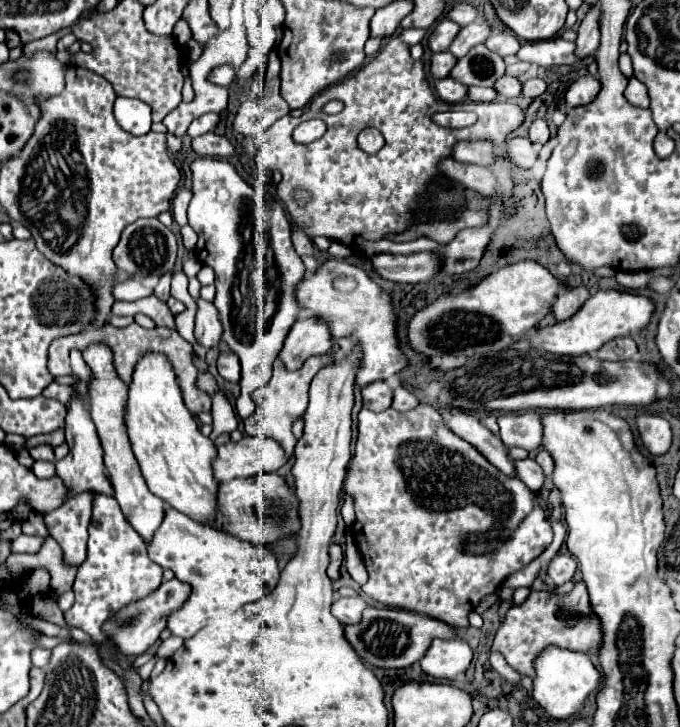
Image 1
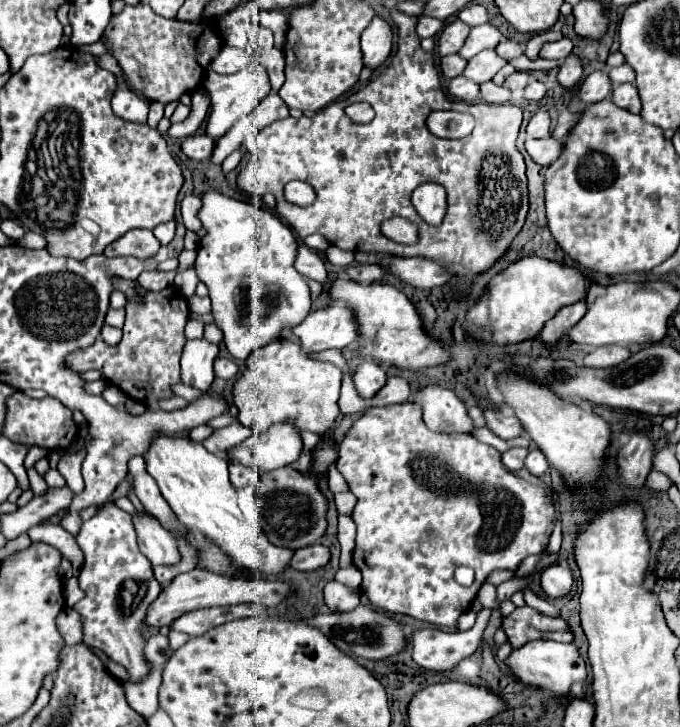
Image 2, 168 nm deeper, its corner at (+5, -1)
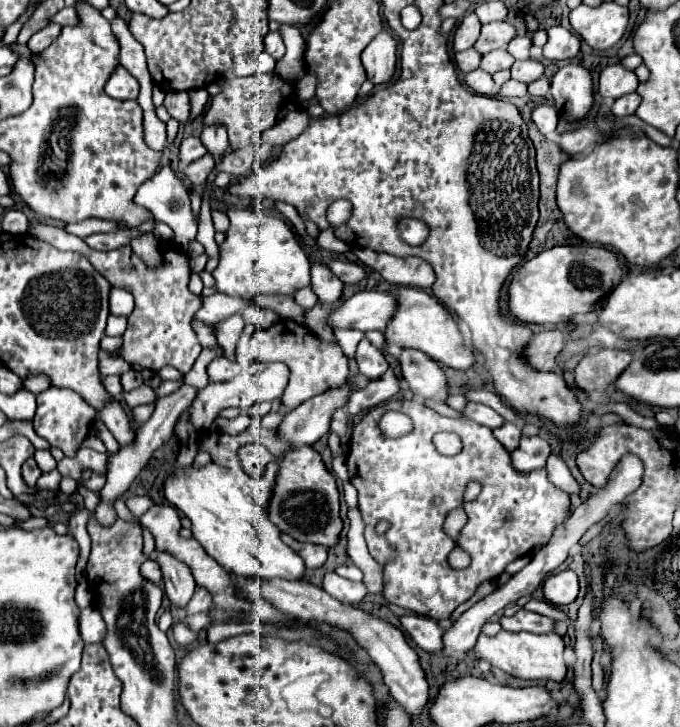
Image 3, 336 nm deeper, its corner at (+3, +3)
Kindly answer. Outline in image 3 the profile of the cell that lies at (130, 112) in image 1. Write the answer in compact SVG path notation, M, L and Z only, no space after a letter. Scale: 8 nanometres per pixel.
M121 65L115 69L115 73L111 75L111 79L105 85L105 93L113 99L137 99L139 97L139 83L137 79L125 71Z

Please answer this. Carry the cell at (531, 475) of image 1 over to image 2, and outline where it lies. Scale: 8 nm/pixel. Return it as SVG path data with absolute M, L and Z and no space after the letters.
M511 447L509 451L503 453L503 463L505 463L505 467L507 467L509 471L521 469L523 463L525 463L525 455L527 455L527 453L529 453L529 451L527 451L525 447Z

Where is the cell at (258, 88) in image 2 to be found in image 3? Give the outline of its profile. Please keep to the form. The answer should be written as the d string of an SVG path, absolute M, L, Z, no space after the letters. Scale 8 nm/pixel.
M211 125L205 127L201 133L201 141L207 147L209 153L215 155L215 159L219 159L223 155L223 151L227 149L229 141L227 141L227 129L223 129L223 125Z

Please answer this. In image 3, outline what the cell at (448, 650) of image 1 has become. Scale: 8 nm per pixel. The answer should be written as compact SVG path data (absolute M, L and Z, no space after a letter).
M403 615L401 625L407 631L407 635L413 639L413 643L423 651L439 653L443 649L445 629L435 619L421 615Z

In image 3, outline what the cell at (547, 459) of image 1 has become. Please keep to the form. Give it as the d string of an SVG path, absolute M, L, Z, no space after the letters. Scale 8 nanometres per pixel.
M537 435L521 437L521 445L511 453L511 463L517 471L527 473L527 471L543 469L549 455L551 455L551 449L545 439Z

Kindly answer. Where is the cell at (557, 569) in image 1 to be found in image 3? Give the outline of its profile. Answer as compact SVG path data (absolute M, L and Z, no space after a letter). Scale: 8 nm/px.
M571 569L549 575L543 583L545 601L553 605L573 603L577 599L577 593L579 593L579 583L577 583L577 575Z

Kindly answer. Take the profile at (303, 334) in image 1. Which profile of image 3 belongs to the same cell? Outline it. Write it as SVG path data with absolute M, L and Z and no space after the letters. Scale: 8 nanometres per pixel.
M361 291L351 299L343 301L327 317L327 327L335 329L357 329L357 331L383 331L387 321L397 309L397 301L389 293Z

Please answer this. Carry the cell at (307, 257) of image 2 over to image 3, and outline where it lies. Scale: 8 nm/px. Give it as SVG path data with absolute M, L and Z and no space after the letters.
M315 261L311 263L311 289L317 293L321 303L335 303L341 297L343 281L335 277L325 263Z

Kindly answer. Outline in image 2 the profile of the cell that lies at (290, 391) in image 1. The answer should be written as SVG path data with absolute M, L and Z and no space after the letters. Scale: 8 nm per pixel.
M277 339L249 355L247 371L233 387L233 401L239 409L239 421L255 433L269 429L277 419L297 419L297 423L301 423L301 431L323 435L333 429L339 417L339 389L341 371L333 363L313 361L297 343Z

